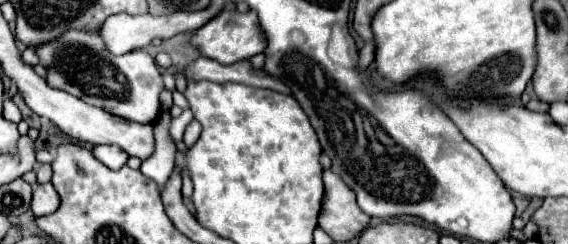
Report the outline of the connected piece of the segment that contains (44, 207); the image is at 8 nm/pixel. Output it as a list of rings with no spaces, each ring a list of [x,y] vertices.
[[[51,182],[47,184],[35,184],[33,186],[33,200],[31,200],[31,212],[35,216],[45,216],[55,212],[59,206],[59,196]]]

